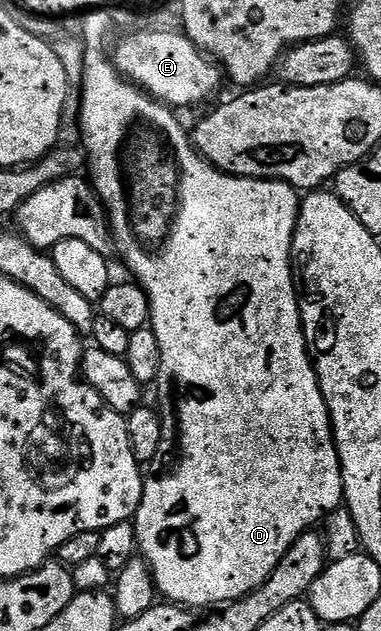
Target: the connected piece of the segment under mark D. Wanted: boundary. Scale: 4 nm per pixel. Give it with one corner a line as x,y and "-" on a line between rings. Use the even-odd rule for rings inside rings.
90,51
85,54
82,60
82,76
80,84
82,84
82,102
78,105
78,121
82,124
82,142
81,148
84,150
85,160
90,165
89,180
92,182
94,191
98,198
102,200
102,208
106,211
106,219
110,227
110,236
114,238
114,247
117,256
122,256
124,264
130,268
130,273
136,284
146,293
146,299
150,304
149,328
153,329
158,346
160,347
160,367
158,368
158,380
156,388
158,388
158,401
160,412
162,415
162,449
156,451
154,460
149,462
148,472
145,474
142,483
142,498
140,499
140,507
134,512
132,524
136,535
138,536
138,548
141,556
149,565
152,575
154,576
154,588
159,594
162,593
167,602
189,607
195,611
206,611
211,607
221,607
231,601
238,601
242,597
247,597
256,587
260,587
268,579
268,575
272,575
272,571
276,571
276,563
280,563
280,559
284,559
284,555
288,551
288,547
292,547
292,543
296,543
296,539
304,532
313,530
317,523
325,522
326,518
343,504
342,499
342,468
340,467
340,459
338,452
334,446
334,432
330,426
330,412
324,403
324,395
320,391
320,383
318,376
314,370
314,362
310,359
310,350
306,347
306,336
302,330
302,316
300,315
300,307
298,306
298,291
296,288
296,274
290,263
290,252
292,251
292,239
294,238
294,228
298,222
298,211
300,208
300,193
294,186
284,183
283,181
265,181
259,177
233,177
231,173
224,173
217,169
216,166
210,164
201,153
194,147
191,134
188,129
178,122
179,114
175,112
171,106
164,105
149,93
139,89
133,81
126,80
109,56
106,57
102,51

